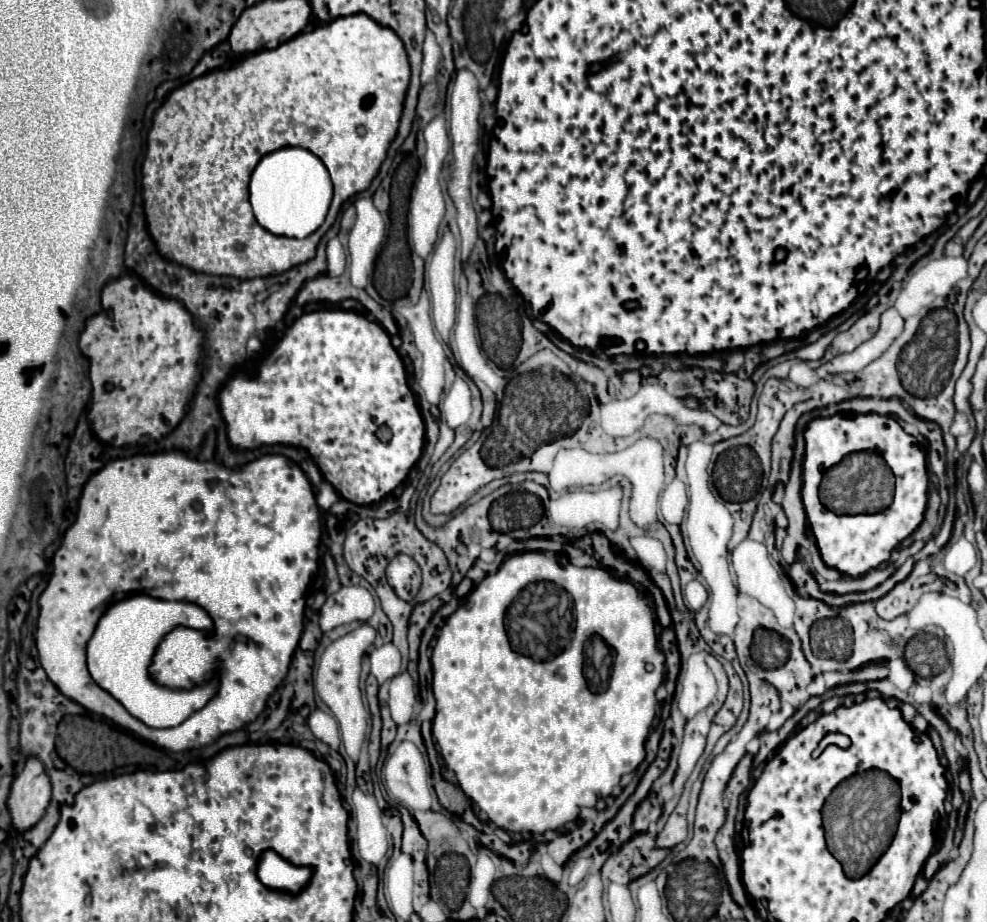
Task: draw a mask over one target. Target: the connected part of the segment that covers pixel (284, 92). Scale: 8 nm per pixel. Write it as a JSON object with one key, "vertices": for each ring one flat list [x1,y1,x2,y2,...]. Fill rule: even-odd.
{"vertices":[[355,13,317,25,313,31,303,31,275,49,249,53,229,67,213,69,171,91,165,103,155,111,143,161,145,215,159,253,193,271,237,279,269,277,311,261,319,239,333,225,341,205,365,191,379,173,387,149,397,135,409,77,411,69,401,37,369,15],[283,147,303,147,315,153,329,169,335,185,325,223,305,239,269,233,257,223,251,203,247,201,247,183,259,159]]}

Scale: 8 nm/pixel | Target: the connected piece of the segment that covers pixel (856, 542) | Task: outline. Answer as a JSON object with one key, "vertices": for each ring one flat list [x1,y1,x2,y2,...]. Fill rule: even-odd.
{"vertices":[[867,413,867,415,833,415,833,417,819,417,813,419,805,431,805,459,803,459,803,505,807,511,811,533,817,541,823,561,851,577,859,577,869,569,875,569,883,561,889,559,891,551,909,537,919,523,923,521,923,513,927,507,927,489,929,489,929,475,927,475,927,459,925,453,919,449,913,435,905,433,903,427,887,415],[853,451,877,451,883,455,887,465,897,475,897,489,895,499,881,513,859,513,859,515,835,515,833,511,825,509,819,501,819,483,823,471,831,465,837,465,845,455]]}

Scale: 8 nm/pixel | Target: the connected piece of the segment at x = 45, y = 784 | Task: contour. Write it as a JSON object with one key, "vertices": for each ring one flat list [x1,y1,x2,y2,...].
{"vertices":[[27,757,23,771,15,777,9,795,9,811,15,829,31,829,51,801,51,783,37,757]]}

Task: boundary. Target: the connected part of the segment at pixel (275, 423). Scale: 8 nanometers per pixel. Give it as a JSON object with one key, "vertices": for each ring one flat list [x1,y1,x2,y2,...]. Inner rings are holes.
{"vertices":[[351,311,305,313,287,329,285,337,257,367,259,375,255,369,237,373,219,391,219,405,233,447,253,449,275,443,305,447,323,477,341,497,357,505,371,505,383,499,409,475,411,467,421,457,425,423,421,421,415,395,407,385,403,361,379,323],[379,425,387,425,393,431,391,441,383,443,375,437]]}

